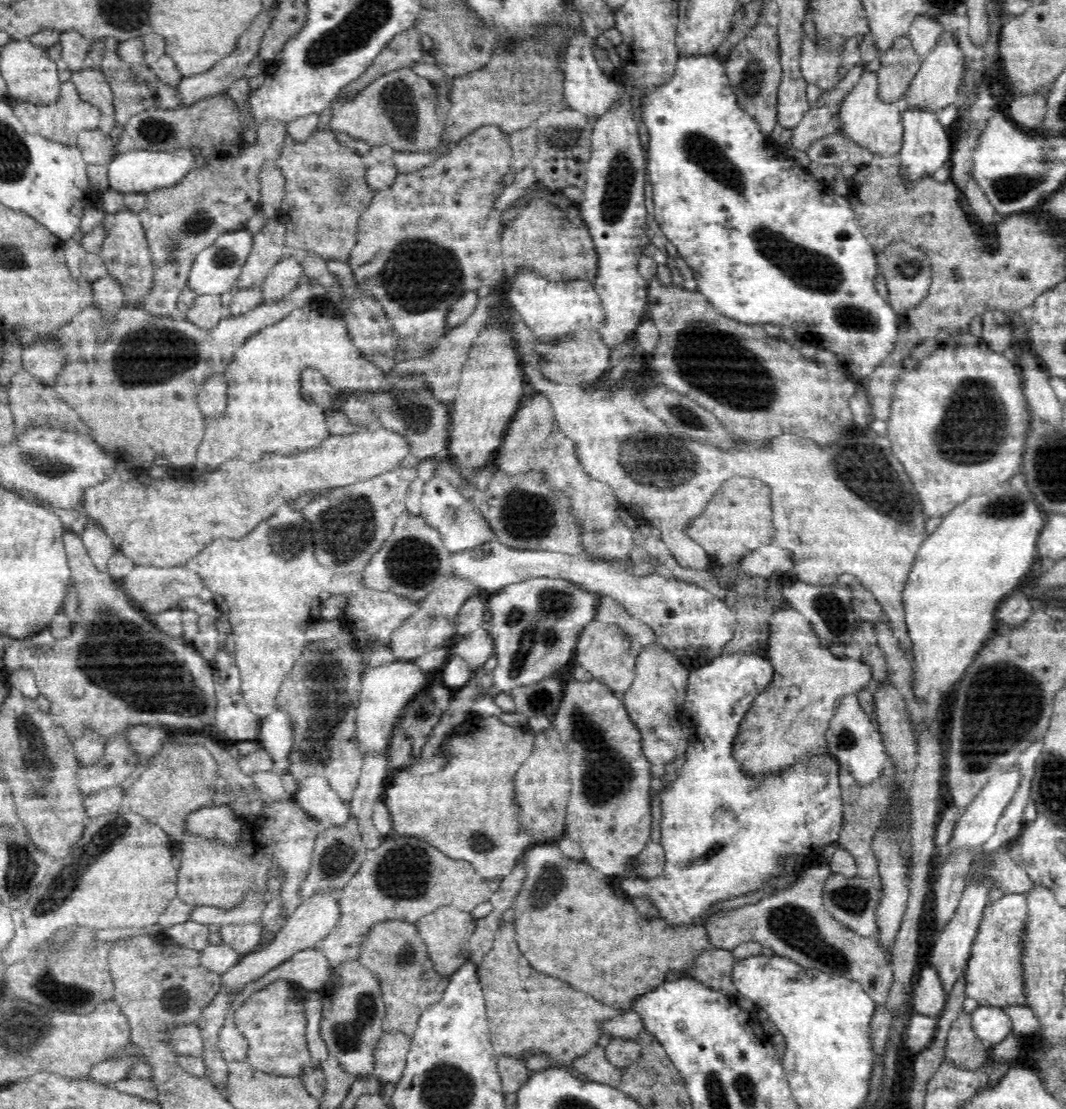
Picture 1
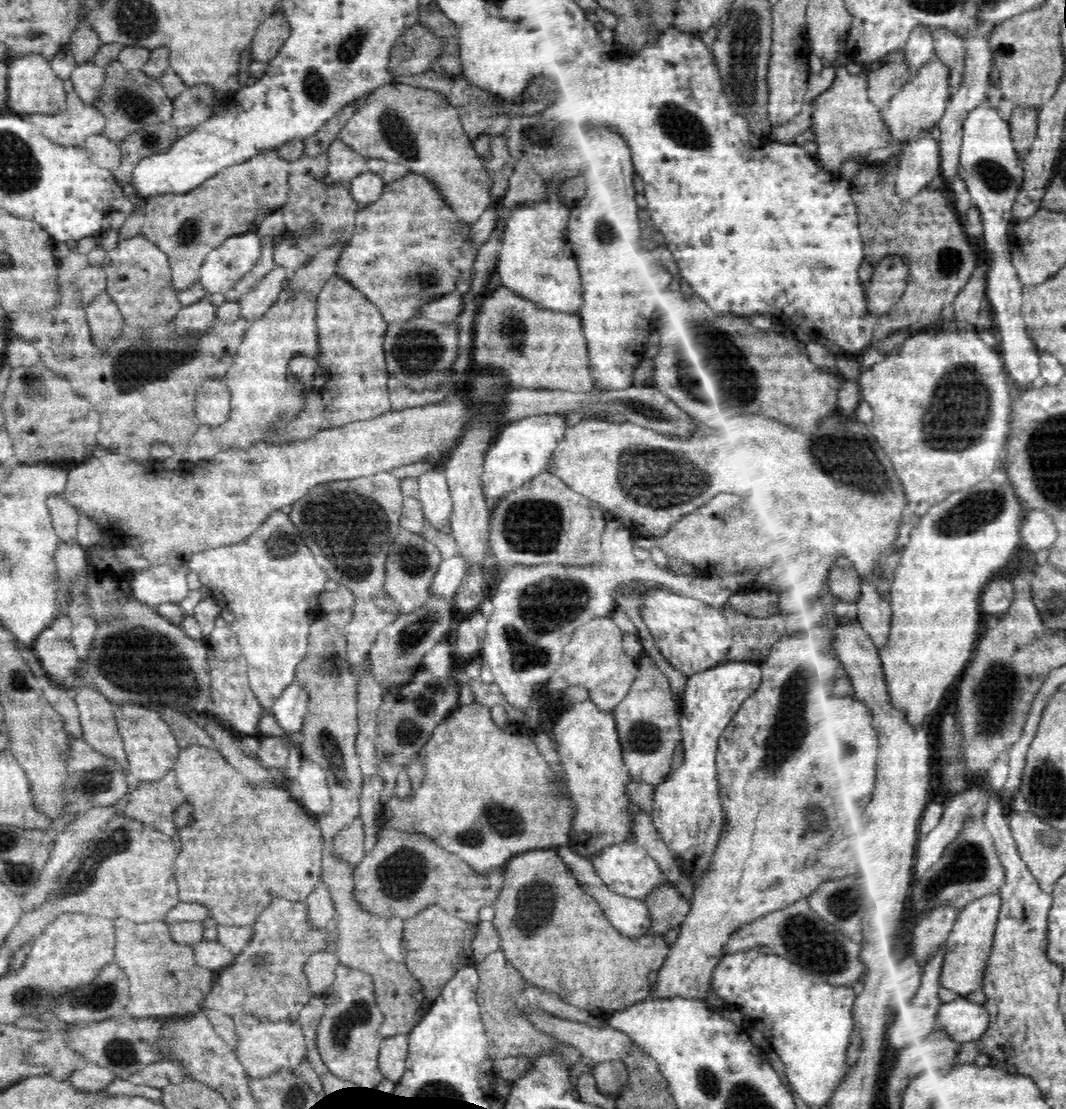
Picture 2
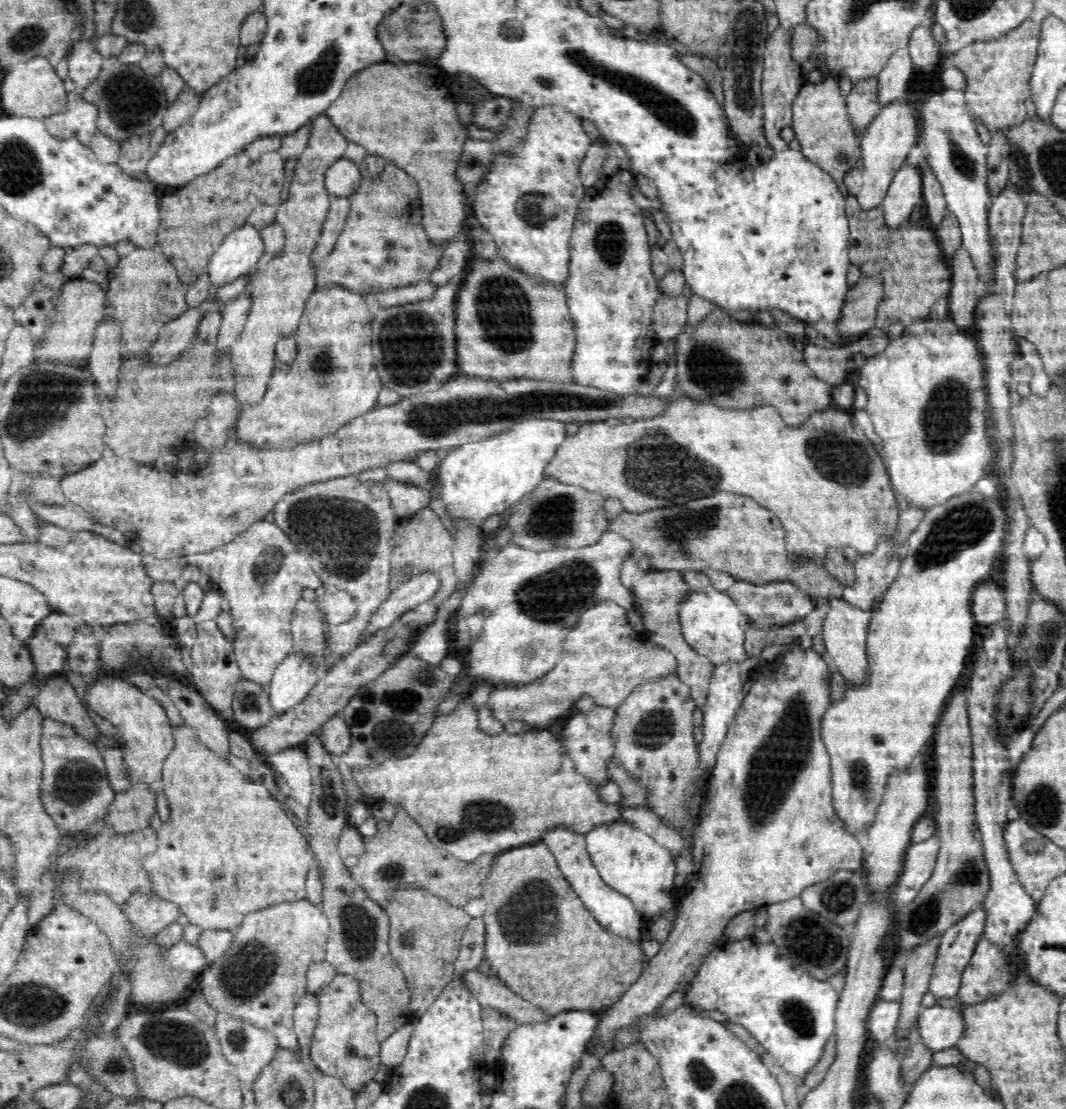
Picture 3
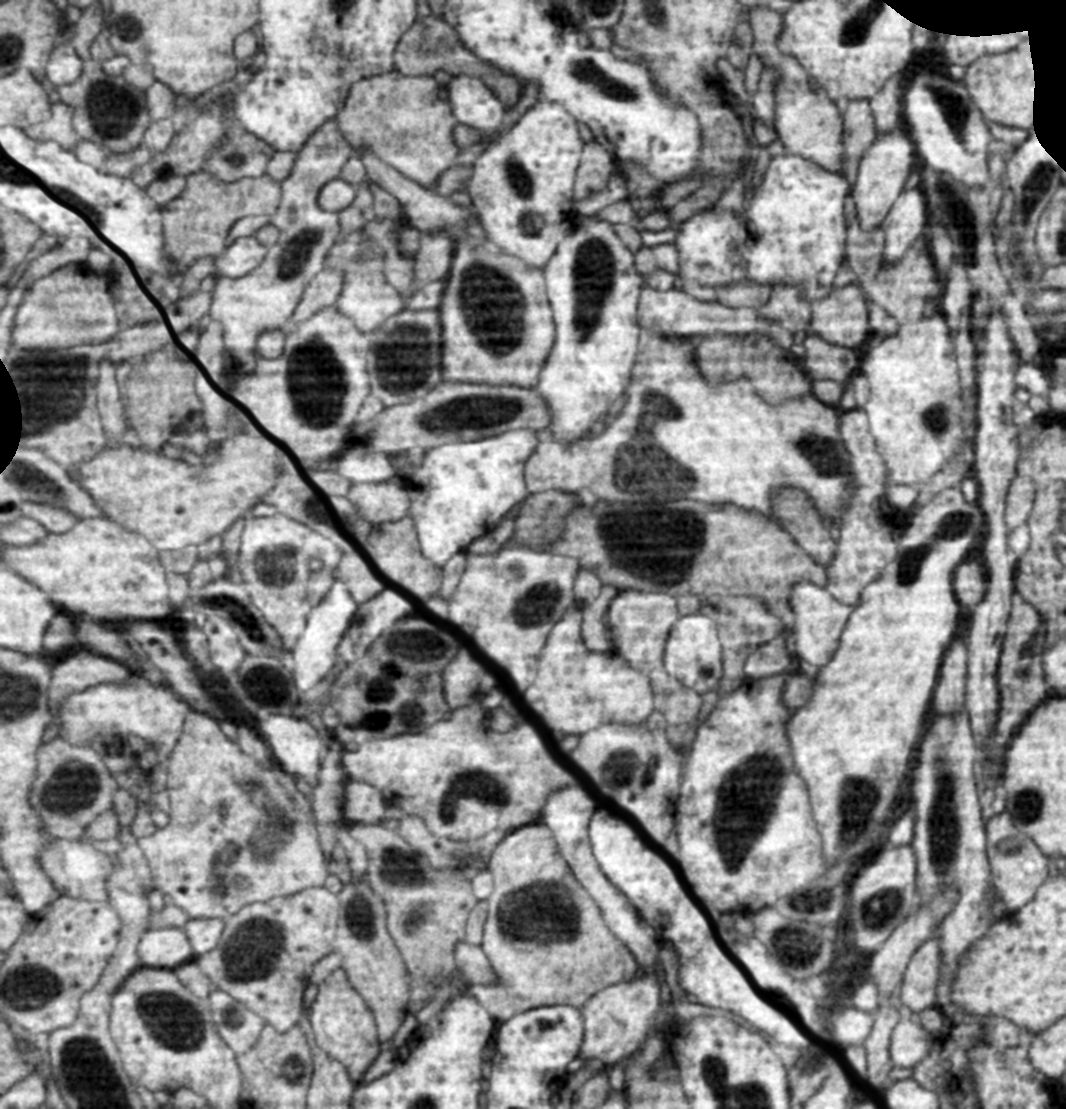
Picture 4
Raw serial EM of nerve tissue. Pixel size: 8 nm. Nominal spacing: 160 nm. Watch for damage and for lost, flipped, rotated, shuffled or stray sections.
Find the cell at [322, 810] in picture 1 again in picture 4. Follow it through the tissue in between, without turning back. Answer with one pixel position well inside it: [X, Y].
[295, 743]

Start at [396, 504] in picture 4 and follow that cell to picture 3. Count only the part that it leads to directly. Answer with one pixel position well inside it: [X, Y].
[408, 500]

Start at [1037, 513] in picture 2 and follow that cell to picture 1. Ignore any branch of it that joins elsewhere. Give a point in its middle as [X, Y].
[1062, 533]

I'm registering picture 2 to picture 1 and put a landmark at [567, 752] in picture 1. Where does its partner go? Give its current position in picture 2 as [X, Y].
[562, 757]

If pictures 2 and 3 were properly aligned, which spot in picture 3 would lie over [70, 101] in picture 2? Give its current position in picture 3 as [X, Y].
[75, 97]

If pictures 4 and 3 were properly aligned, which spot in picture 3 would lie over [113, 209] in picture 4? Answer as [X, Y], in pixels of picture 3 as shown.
[126, 207]

